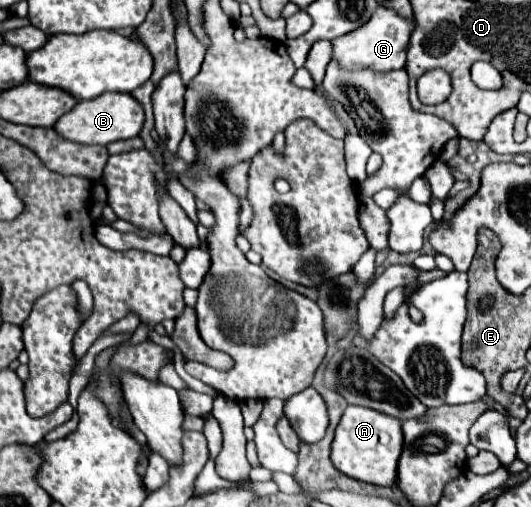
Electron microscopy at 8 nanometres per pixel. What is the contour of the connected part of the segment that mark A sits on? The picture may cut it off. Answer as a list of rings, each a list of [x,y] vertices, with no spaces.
[[[347,406],[331,444],[331,464],[349,478],[375,486],[393,486],[397,478],[397,460],[401,454],[401,422],[387,414],[363,406]]]

